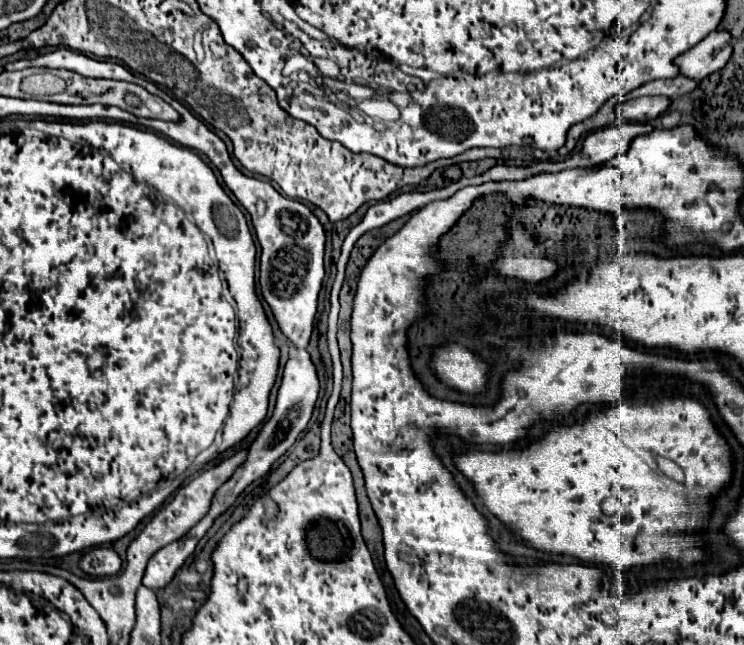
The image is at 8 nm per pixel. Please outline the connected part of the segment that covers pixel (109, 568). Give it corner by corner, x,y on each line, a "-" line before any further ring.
92,548
90,552
82,554
78,562
80,570
84,570
90,576
112,576
120,570
122,560
112,548

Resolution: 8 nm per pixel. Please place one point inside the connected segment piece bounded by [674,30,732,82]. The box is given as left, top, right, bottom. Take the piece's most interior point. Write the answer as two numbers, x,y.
712,53

